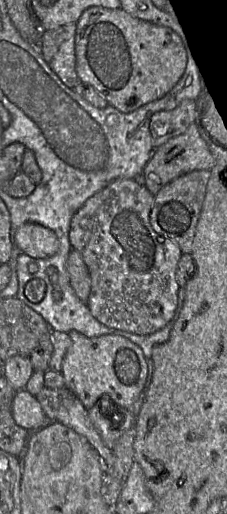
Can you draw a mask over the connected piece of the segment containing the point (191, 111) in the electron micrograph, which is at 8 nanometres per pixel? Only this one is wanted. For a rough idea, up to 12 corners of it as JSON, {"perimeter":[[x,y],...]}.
{"perimeter":[[196,100],[155,113],[155,149],[185,133],[196,119]]}

